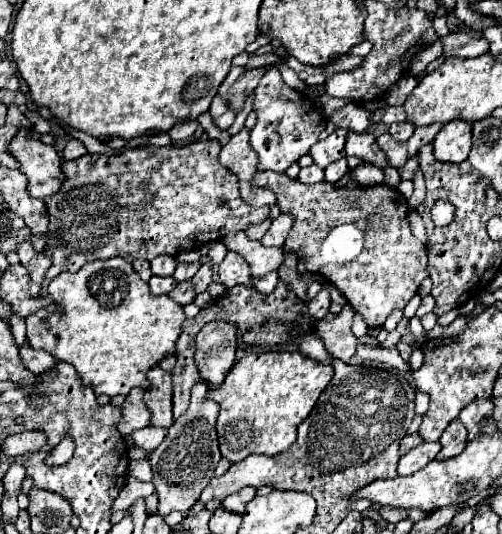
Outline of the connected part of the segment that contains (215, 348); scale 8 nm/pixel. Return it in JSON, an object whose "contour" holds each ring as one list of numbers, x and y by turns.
{"contour":[[228,321,206,323,196,335,194,359,204,381,222,383,236,363,236,327]]}

